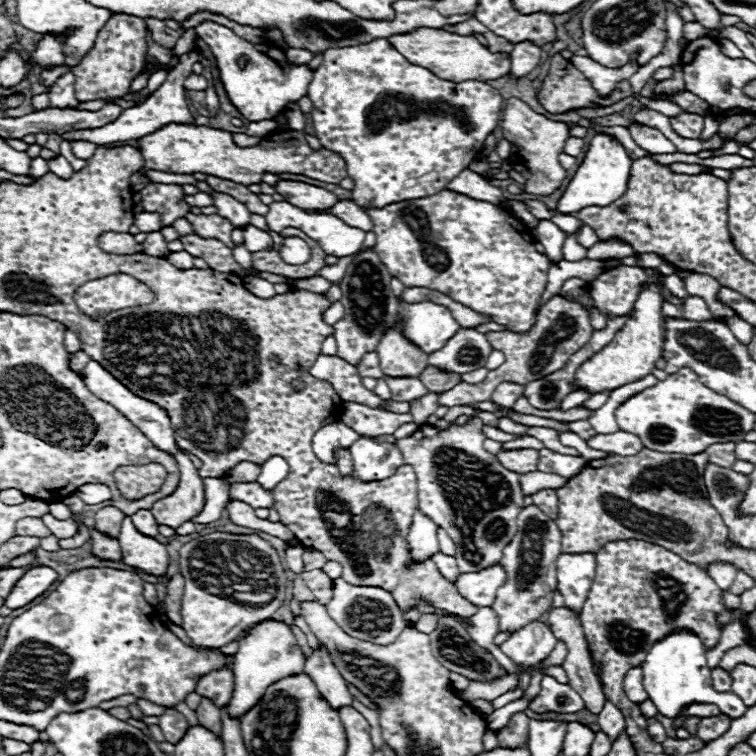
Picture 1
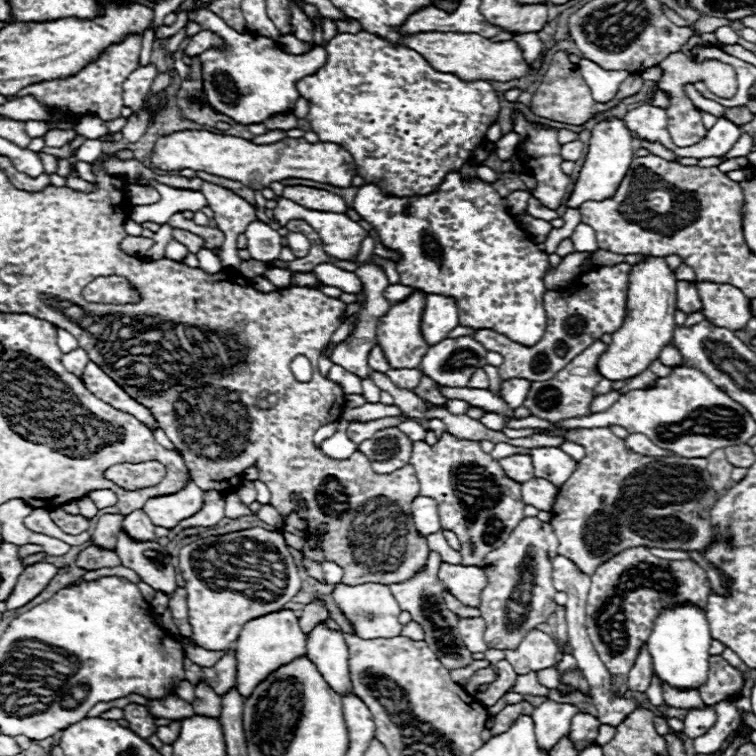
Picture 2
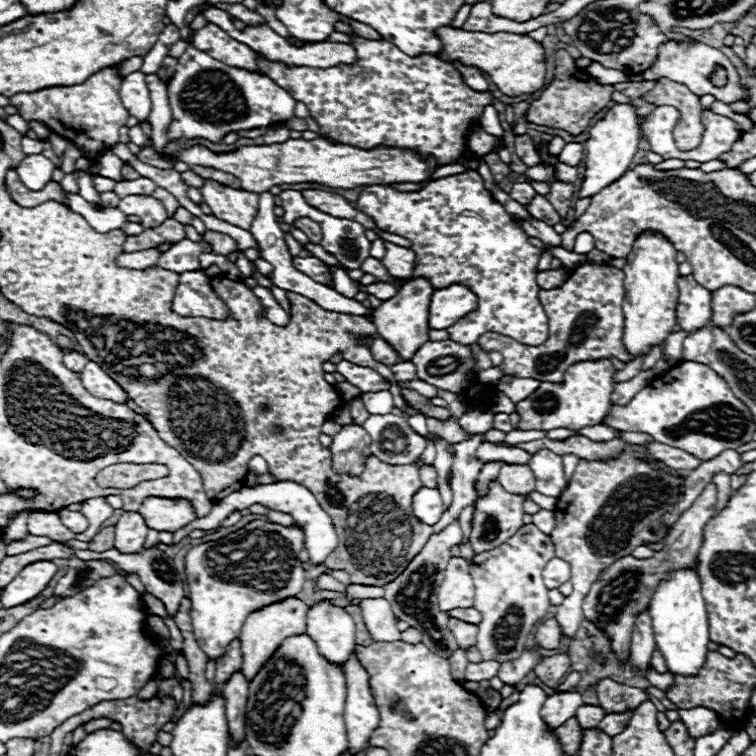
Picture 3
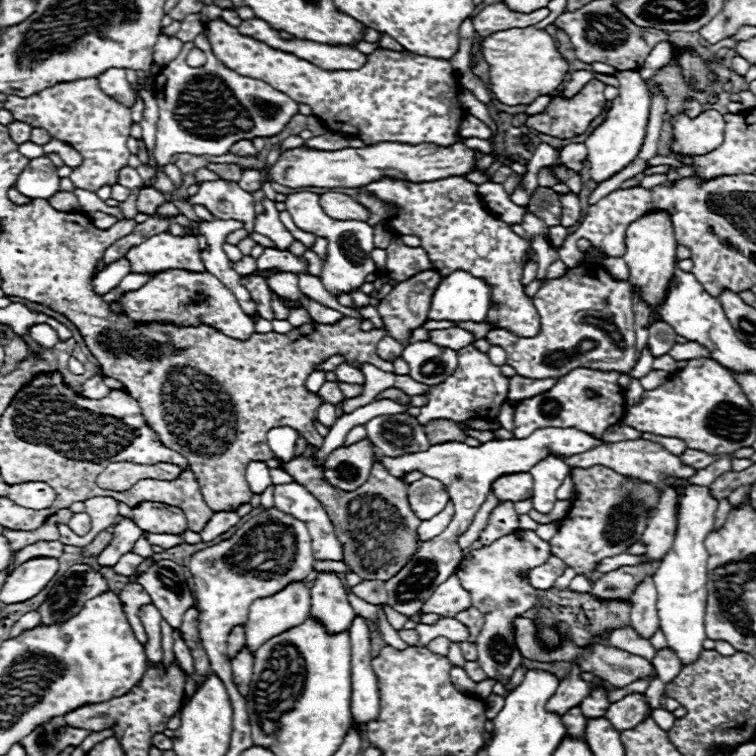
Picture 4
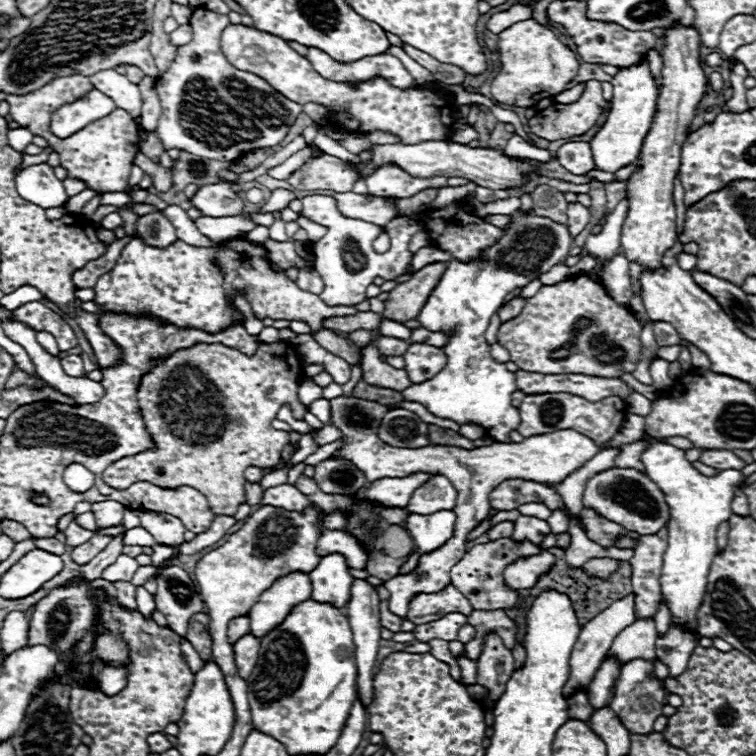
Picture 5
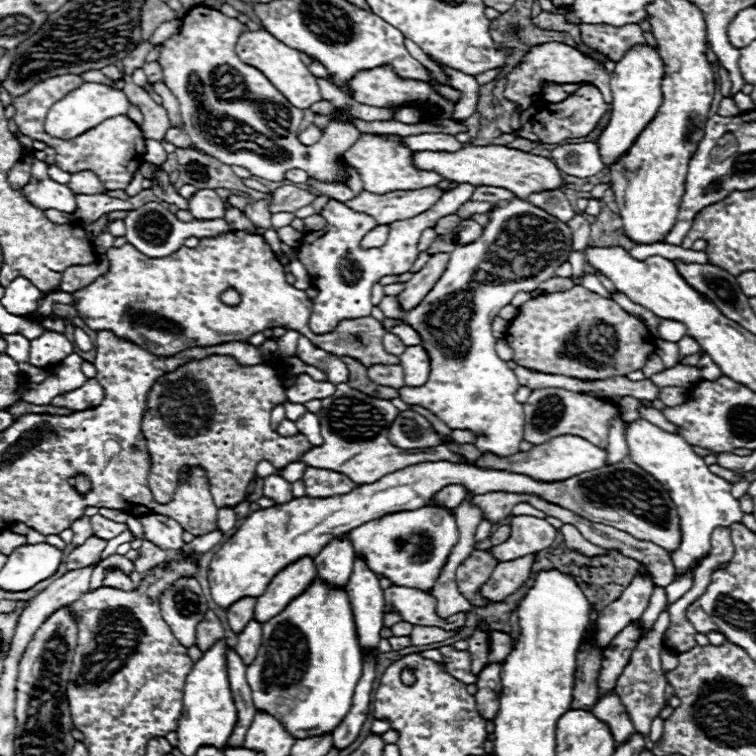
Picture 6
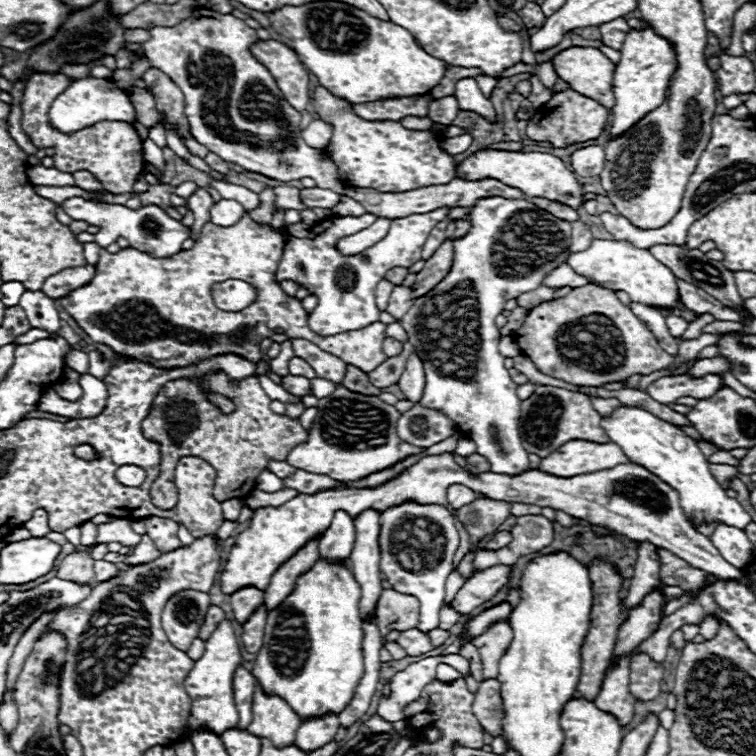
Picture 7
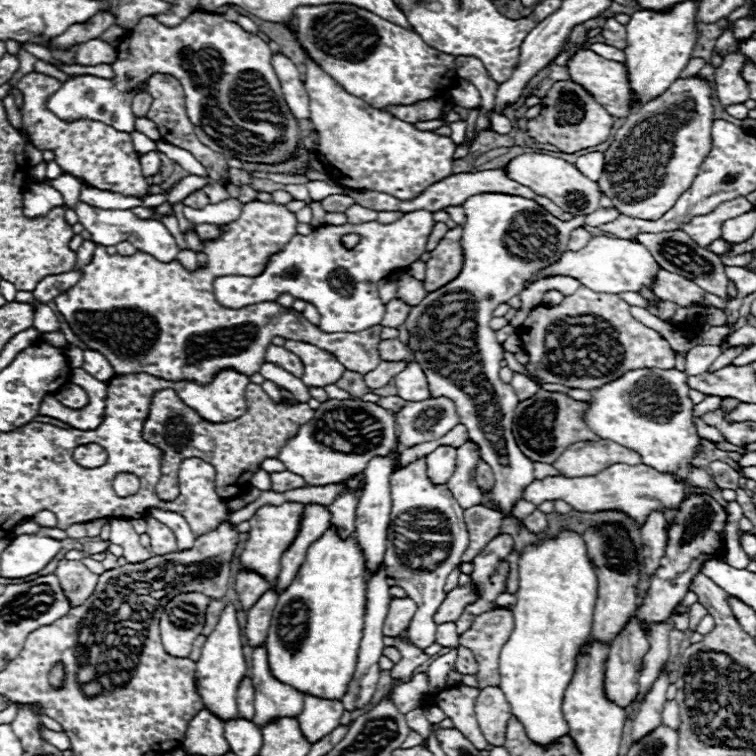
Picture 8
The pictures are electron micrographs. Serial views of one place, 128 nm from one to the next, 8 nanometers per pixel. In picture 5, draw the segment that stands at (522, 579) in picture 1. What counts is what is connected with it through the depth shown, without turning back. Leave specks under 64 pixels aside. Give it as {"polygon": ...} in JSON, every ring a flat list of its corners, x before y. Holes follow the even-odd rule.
{"polygon":[[500,538,500,540,494,540,494,542,486,542,486,544,476,544,452,568,450,580,470,600,472,608,476,608,476,610,514,608,518,604,518,600,520,600,520,592,506,586,504,568,508,564,512,564,514,560,522,558,522,556,536,556,536,554,540,554,540,546,536,546,536,544,528,542,528,540,518,544,518,542,510,540,510,538],[490,632,484,638,484,648,476,664,478,664,478,684,490,690,490,696,482,702,484,710,488,710,506,690,506,682,514,672,514,656,512,650,506,648,504,642,494,632]]}

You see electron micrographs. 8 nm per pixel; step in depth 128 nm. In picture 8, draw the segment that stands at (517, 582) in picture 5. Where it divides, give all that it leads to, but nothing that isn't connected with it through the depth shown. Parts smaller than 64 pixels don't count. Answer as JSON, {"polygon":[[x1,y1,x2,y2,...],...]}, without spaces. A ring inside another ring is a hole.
{"polygon":[[468,582,466,586,458,586,458,588,454,588,452,592,448,592,448,596,444,598,444,602,442,602,442,606,438,608,438,612,436,612,436,624,442,624,442,622,448,622,448,620,456,620,462,612,464,612,464,608,468,606,468,604,472,604,472,602,476,602,478,600,478,592,476,592,476,586,472,584,472,582]]}

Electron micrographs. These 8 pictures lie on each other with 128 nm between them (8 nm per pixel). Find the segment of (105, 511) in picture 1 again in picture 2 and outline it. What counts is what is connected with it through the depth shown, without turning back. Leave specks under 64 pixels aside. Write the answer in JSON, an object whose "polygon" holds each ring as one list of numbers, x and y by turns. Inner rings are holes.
{"polygon":[[102,514,92,532,92,544,100,548,114,548,116,536,122,528,122,520,124,520,122,514]]}

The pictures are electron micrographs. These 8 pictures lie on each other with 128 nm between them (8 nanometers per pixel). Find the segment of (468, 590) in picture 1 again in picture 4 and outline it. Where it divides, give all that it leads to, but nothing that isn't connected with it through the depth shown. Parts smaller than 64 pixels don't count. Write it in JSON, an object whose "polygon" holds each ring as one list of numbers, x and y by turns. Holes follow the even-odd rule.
{"polygon":[[456,572,436,588,436,592,426,600,424,612,434,612,440,616,456,616,470,606,470,592,464,590]]}

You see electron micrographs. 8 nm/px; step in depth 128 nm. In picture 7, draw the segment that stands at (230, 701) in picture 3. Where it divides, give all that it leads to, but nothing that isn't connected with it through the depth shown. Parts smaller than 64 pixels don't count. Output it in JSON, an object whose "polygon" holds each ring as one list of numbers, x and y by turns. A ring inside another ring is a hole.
{"polygon":[[264,604,260,606,262,612,254,612,248,622,244,622,244,632,242,632,242,644,246,652,256,654,262,648,262,638,264,638,264,624,266,624,266,608]]}

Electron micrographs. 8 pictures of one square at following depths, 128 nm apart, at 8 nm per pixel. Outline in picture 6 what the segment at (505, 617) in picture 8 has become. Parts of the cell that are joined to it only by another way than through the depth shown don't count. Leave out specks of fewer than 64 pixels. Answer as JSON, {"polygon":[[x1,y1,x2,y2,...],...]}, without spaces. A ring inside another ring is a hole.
{"polygon":[[492,632,490,634,490,656,488,660,504,660,508,654,512,652,512,644,510,644,510,636,504,632]]}

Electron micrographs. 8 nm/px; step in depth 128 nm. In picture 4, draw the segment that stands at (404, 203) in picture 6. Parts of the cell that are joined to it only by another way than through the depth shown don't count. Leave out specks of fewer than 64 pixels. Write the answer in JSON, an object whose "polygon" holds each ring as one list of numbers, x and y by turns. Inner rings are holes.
{"polygon":[[327,192,320,195,320,206,337,220,368,220,368,210,346,194]]}

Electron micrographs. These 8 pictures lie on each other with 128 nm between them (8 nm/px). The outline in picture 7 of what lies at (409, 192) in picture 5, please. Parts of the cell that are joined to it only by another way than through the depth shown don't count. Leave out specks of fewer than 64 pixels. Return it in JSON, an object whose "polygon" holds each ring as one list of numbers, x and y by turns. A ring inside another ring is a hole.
{"polygon":[[318,86,314,90,314,110,318,116,334,126,334,134,330,144,326,146,328,158,338,166,340,180,358,188,374,188,380,192,398,192,398,190,416,190,420,186,430,184,448,184,454,178,454,158,450,154,444,154,438,148,438,136,424,130,406,130,398,122,386,120,386,122,368,122,352,114,350,104,342,98,332,96,326,88]]}

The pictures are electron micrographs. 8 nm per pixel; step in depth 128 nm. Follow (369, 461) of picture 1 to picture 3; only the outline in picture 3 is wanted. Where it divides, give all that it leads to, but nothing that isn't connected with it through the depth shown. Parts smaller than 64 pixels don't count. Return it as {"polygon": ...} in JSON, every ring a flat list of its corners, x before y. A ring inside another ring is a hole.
{"polygon":[[372,414,362,426,372,436,372,456,386,464,414,464,426,448,426,440,418,436,402,416]]}

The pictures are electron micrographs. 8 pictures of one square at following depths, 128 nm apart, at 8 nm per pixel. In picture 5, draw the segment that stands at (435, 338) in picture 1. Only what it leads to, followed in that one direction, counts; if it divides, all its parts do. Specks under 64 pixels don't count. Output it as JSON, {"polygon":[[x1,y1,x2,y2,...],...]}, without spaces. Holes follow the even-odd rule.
{"polygon":[[512,214,512,226,508,230,504,230,504,236,500,238,500,242,496,246,492,246,484,252,484,258,480,262,464,264,458,260,450,260,446,272,442,274,440,282,432,290,426,306,418,314,418,322,424,328,428,328,432,332,450,332,452,334,450,344,442,348,444,354,448,356,448,364,432,380,406,388,402,392,404,400,412,400,412,402,426,406,428,412,438,416,438,418,454,420,458,424,468,424,468,422,480,424,480,426,484,426,486,434,492,436,494,442,510,442,508,432,516,430,520,424,518,408,512,406,512,398,510,398,512,392,518,390,516,388,516,376,512,372,508,372,504,364,498,364,492,360,490,346,484,340,484,332,490,324,490,316,500,308,504,296,510,290,514,290,516,286,526,286,536,276,548,272,554,264,562,262,568,256,572,246,574,246,574,240,572,240,572,236,564,224,556,224,550,218,542,218,536,214,532,214,532,216]]}

